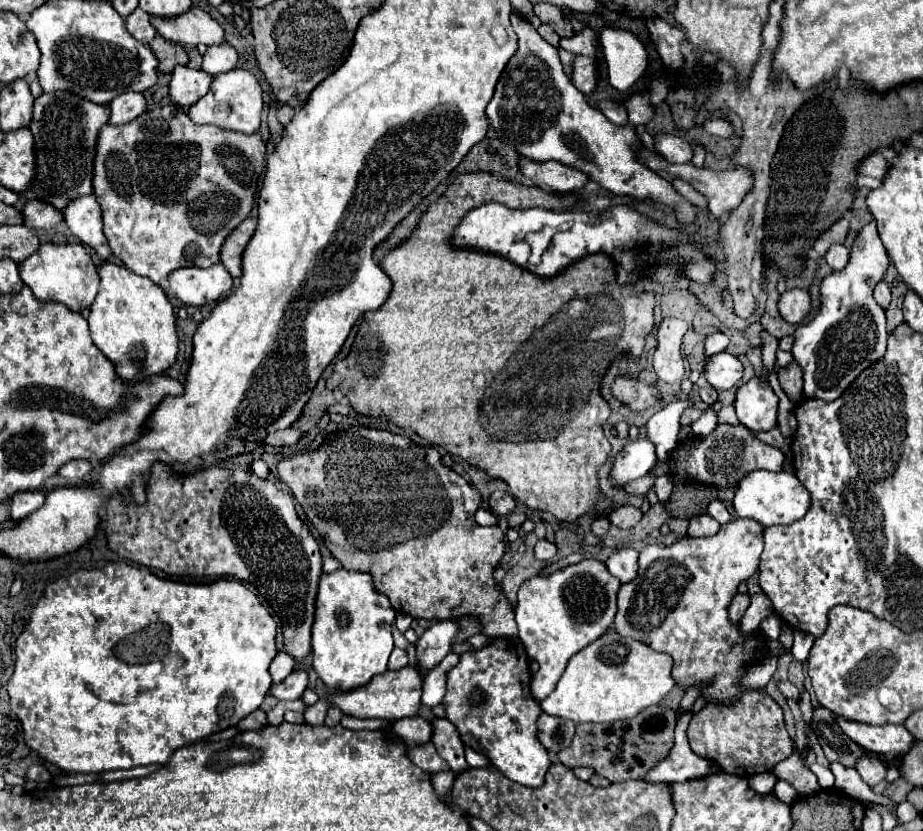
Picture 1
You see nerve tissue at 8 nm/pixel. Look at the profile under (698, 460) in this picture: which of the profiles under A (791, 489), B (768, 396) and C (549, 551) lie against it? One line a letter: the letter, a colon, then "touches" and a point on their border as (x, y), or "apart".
A: touches (758, 469)
B: touches (746, 427)
C: apart

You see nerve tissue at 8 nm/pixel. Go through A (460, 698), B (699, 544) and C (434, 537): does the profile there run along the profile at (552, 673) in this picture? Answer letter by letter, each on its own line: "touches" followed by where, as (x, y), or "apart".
A: touches (530, 691)
B: touches (616, 605)
C: touches (515, 621)

